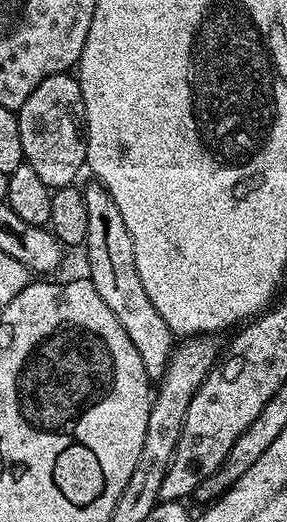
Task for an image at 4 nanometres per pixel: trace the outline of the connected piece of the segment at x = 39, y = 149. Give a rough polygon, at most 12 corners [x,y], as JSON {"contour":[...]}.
{"contour":[[47,76],[16,112],[24,163],[77,183],[88,141],[80,81]]}

